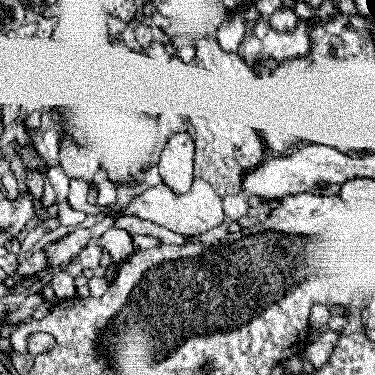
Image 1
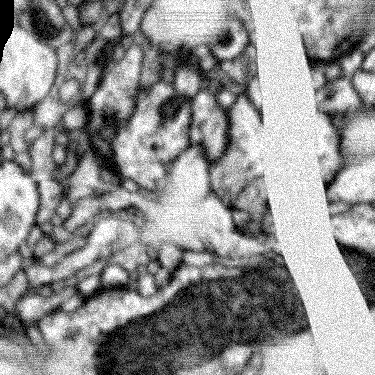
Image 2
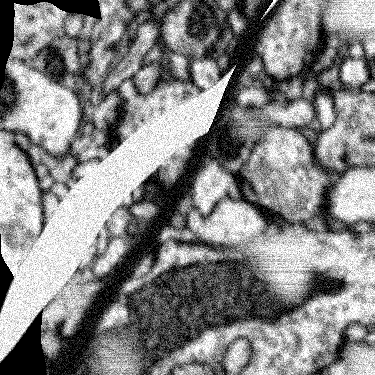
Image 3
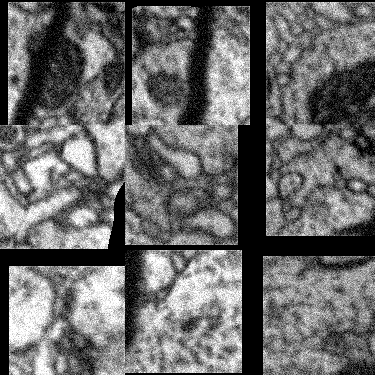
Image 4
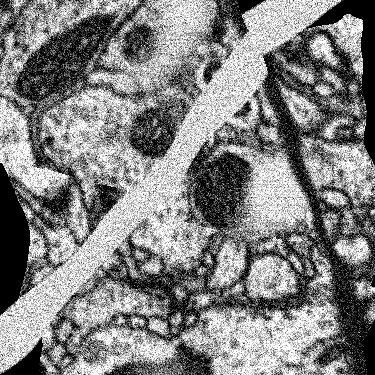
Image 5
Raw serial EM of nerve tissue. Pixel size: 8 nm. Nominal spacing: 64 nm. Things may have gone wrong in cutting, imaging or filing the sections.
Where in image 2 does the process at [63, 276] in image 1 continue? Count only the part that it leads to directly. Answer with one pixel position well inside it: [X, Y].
[115, 278]

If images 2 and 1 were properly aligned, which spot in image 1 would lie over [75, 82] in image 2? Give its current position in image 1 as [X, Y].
[33, 123]

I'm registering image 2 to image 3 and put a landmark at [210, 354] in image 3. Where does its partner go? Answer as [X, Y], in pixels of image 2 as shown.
[231, 367]

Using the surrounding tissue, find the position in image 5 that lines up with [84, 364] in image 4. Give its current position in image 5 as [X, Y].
[103, 199]

